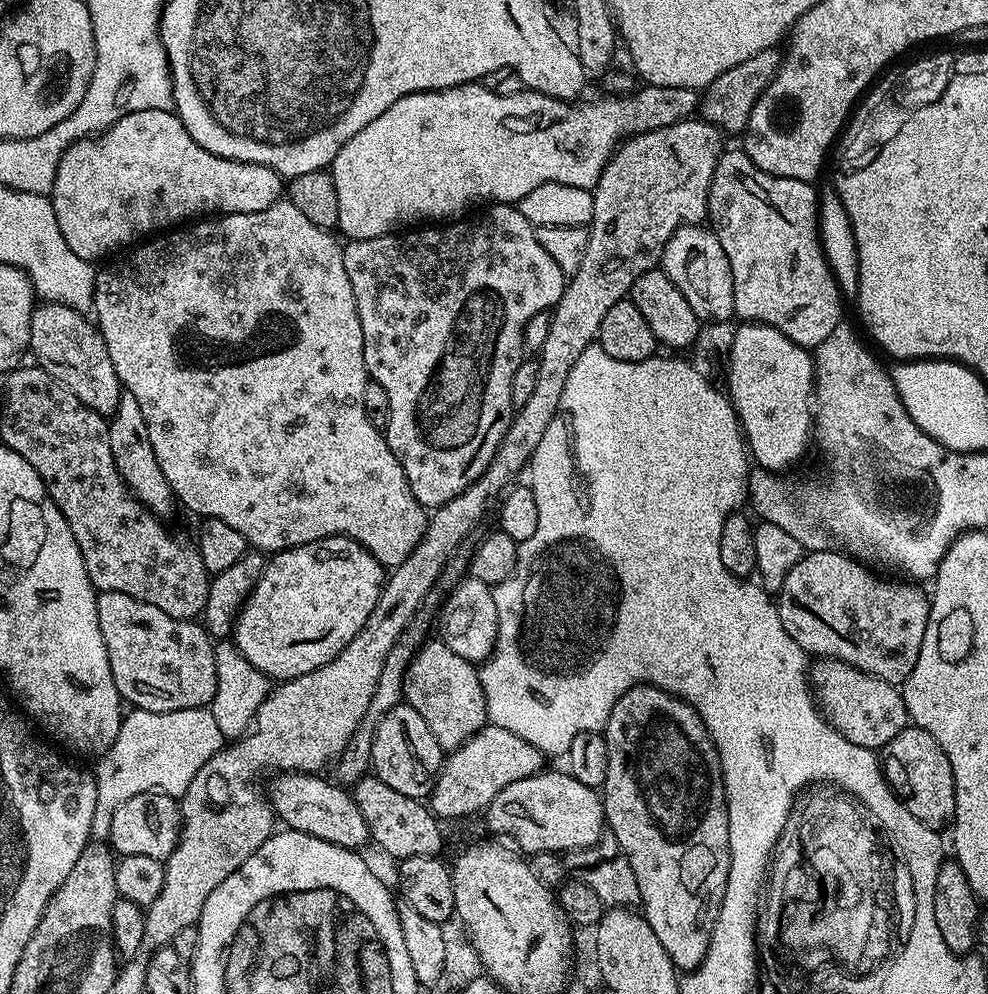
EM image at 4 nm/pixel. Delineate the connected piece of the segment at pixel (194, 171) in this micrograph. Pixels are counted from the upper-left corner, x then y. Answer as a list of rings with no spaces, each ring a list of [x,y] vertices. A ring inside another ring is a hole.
[[[138,110],[118,118],[114,126],[99,136],[80,140],[64,151],[58,162],[50,199],[66,246],[70,246],[78,258],[99,262],[103,256],[111,257],[143,241],[149,234],[183,225],[205,214],[254,214],[266,210],[266,206],[274,206],[274,202],[281,199],[284,184],[270,166],[223,160],[218,154],[210,154],[210,150],[198,146],[175,111]]]

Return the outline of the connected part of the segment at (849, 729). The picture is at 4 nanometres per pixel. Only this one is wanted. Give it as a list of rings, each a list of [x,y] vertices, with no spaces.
[[[817,659],[810,668],[810,687],[824,719],[854,746],[882,750],[902,729],[909,727],[903,691],[897,685],[866,674],[846,662]]]

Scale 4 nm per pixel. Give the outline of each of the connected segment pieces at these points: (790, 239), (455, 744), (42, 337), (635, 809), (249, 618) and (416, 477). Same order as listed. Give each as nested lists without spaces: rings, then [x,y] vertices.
[[[725,150],[714,170],[708,195],[707,223],[726,250],[734,282],[734,313],[744,322],[774,326],[790,342],[814,350],[842,323],[840,287],[828,268],[824,247],[820,244],[818,192],[807,180],[771,176],[754,166],[743,150]]]
[[[432,639],[421,644],[416,657],[408,665],[408,671],[404,673],[403,699],[411,708],[418,710],[418,714],[422,714],[426,726],[430,726],[430,734],[438,738],[438,746],[449,753],[461,748],[489,723],[486,696],[477,665],[454,654],[454,650],[450,650],[443,640]]]
[[[37,303],[32,310],[28,346],[30,356],[36,359],[33,361],[62,382],[78,402],[90,406],[99,416],[111,418],[120,401],[122,385],[100,329],[85,313],[65,304]]]
[[[639,684],[636,688],[626,690],[622,698],[610,710],[608,725],[603,730],[608,761],[606,762],[606,778],[602,789],[604,802],[604,818],[607,831],[620,844],[620,849],[626,854],[630,866],[634,870],[634,878],[638,878],[638,890],[640,891],[639,907],[642,909],[644,921],[654,930],[658,942],[662,942],[666,954],[674,962],[674,966],[681,972],[694,972],[706,958],[706,950],[710,946],[710,938],[714,930],[714,922],[718,918],[718,910],[722,906],[722,898],[726,894],[726,882],[730,870],[730,850],[728,849],[728,807],[726,806],[726,794],[722,782],[722,766],[716,753],[714,742],[697,714],[685,700],[679,700],[677,696],[671,696],[669,692],[663,692],[652,684]]]
[[[327,536],[321,540],[315,540],[309,544],[299,544],[296,548],[288,548],[284,552],[277,552],[265,563],[264,572],[258,578],[254,590],[248,596],[248,600],[240,609],[239,616],[236,617],[236,626],[234,629],[234,643],[237,650],[250,662],[250,666],[257,668],[261,674],[271,678],[276,682],[286,680],[296,680],[302,674],[310,674],[310,670],[318,670],[318,666],[326,666],[330,658],[334,658],[366,626],[366,618],[370,618],[370,610],[374,610],[374,602],[378,602],[378,594],[384,588],[386,579],[386,569],[384,565],[379,564],[361,544],[354,542],[348,536]]]
[[[492,204],[485,208],[488,209],[477,220],[461,219],[443,226],[420,226],[405,231],[404,237],[389,234],[365,240],[348,240],[343,245],[346,274],[350,278],[350,290],[354,290],[354,302],[358,306],[358,318],[362,322],[364,365],[369,377],[378,381],[382,390],[386,390],[386,398],[390,398],[390,418],[386,429],[388,445],[390,450],[394,450],[394,458],[398,458],[406,474],[406,482],[410,482],[410,490],[414,490],[414,498],[418,498],[418,502],[428,510],[441,508],[450,502],[450,498],[461,496],[483,474],[486,466],[490,466],[514,415],[510,382],[514,382],[514,370],[518,370],[520,361],[526,356],[524,331],[527,323],[539,312],[555,308],[562,298],[566,283],[565,272],[560,269],[558,262],[554,262],[554,258],[550,258],[546,246],[542,246],[537,229],[522,215],[519,207]]]

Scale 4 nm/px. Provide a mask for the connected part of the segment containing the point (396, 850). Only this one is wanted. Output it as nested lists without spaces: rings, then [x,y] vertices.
[[[366,774],[357,784],[351,785],[350,791],[352,801],[358,810],[362,810],[362,818],[366,818],[371,843],[376,843],[386,855],[393,856],[393,861],[441,855],[440,847],[444,844],[444,836],[440,833],[442,824],[424,800],[398,794],[398,790],[386,786],[386,782],[379,780],[375,774]]]

